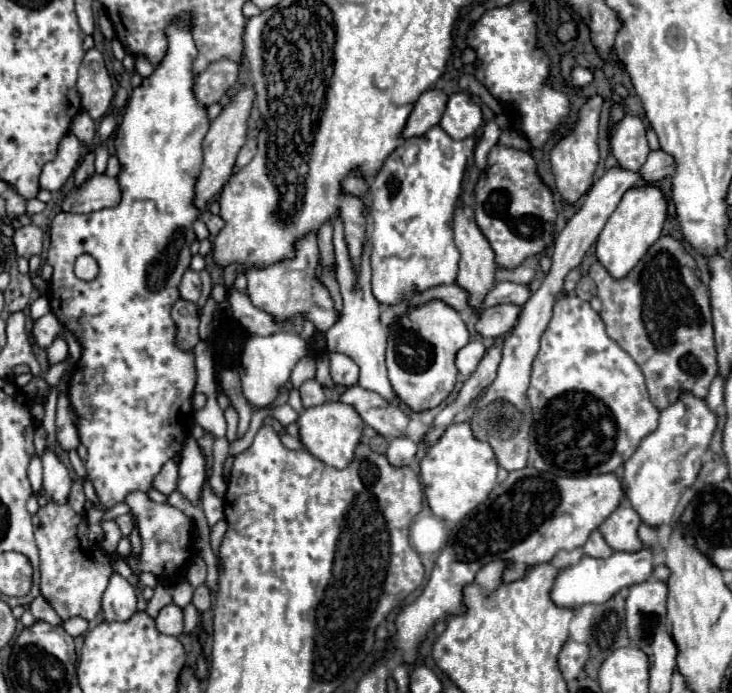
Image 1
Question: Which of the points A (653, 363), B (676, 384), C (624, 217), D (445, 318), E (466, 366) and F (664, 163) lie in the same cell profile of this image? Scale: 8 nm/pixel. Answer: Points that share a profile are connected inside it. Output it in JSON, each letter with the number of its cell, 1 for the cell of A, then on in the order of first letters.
{"A":1,"B":1,"C":2,"D":3,"E":4,"F":5}

